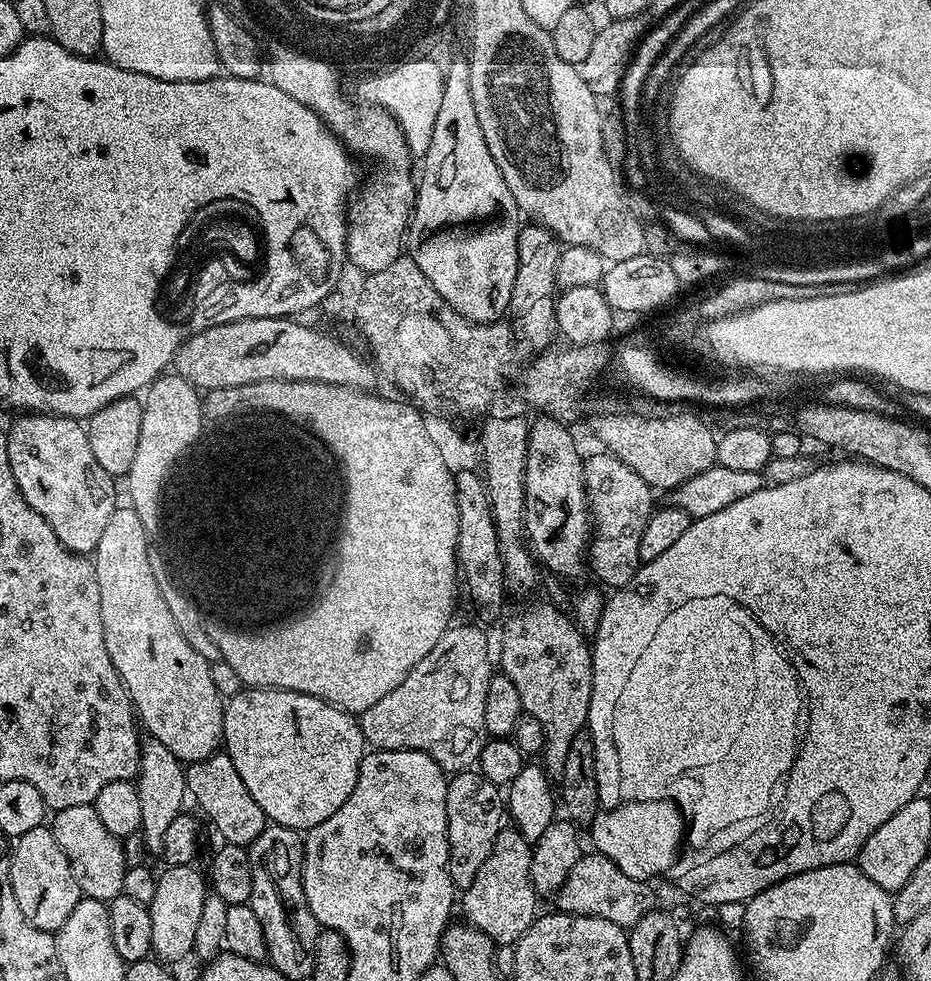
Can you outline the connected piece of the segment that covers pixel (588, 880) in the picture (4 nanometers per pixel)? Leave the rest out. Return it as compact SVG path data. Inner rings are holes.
M599 854L581 855L580 861L570 870L570 878L562 882L554 897L555 907L575 916L606 918L620 928L631 929L647 912L653 911L652 892L643 880L635 880L624 874L608 857Z

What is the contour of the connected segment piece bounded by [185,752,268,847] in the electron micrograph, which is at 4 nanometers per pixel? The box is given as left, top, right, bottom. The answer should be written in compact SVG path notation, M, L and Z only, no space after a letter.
M226 752L216 753L202 762L189 765L185 769L185 776L191 799L194 798L203 812L208 814L225 843L249 847L262 834L262 830L267 828L265 812L251 797L250 790L246 789L246 784Z

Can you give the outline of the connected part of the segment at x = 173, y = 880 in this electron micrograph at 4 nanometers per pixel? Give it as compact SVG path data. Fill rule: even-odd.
M192 864L182 866L168 866L156 877L154 886L154 902L148 905L150 914L150 938L152 952L161 961L180 960L183 956L191 957L195 946L197 925L201 919L201 911L208 896L210 884L202 873Z

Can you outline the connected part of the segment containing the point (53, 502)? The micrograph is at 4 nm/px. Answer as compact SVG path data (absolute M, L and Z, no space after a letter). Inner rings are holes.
M20 414L17 420L6 428L8 433L8 457L10 470L14 470L14 480L24 500L46 522L50 522L50 530L58 534L58 542L66 546L70 552L81 554L95 553L98 538L102 538L102 530L106 522L110 522L110 514L118 507L114 477L106 474L102 466L98 466L98 458L94 458L94 450L90 450L88 429L79 419L71 416L50 416L47 414Z

